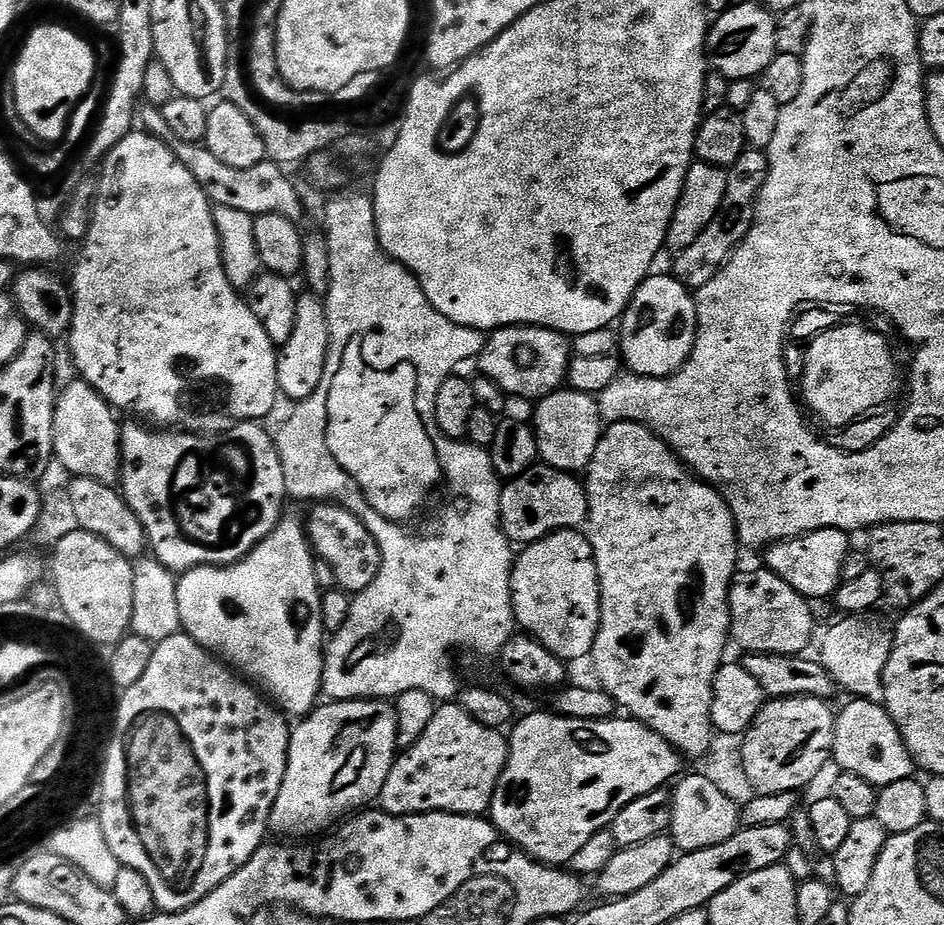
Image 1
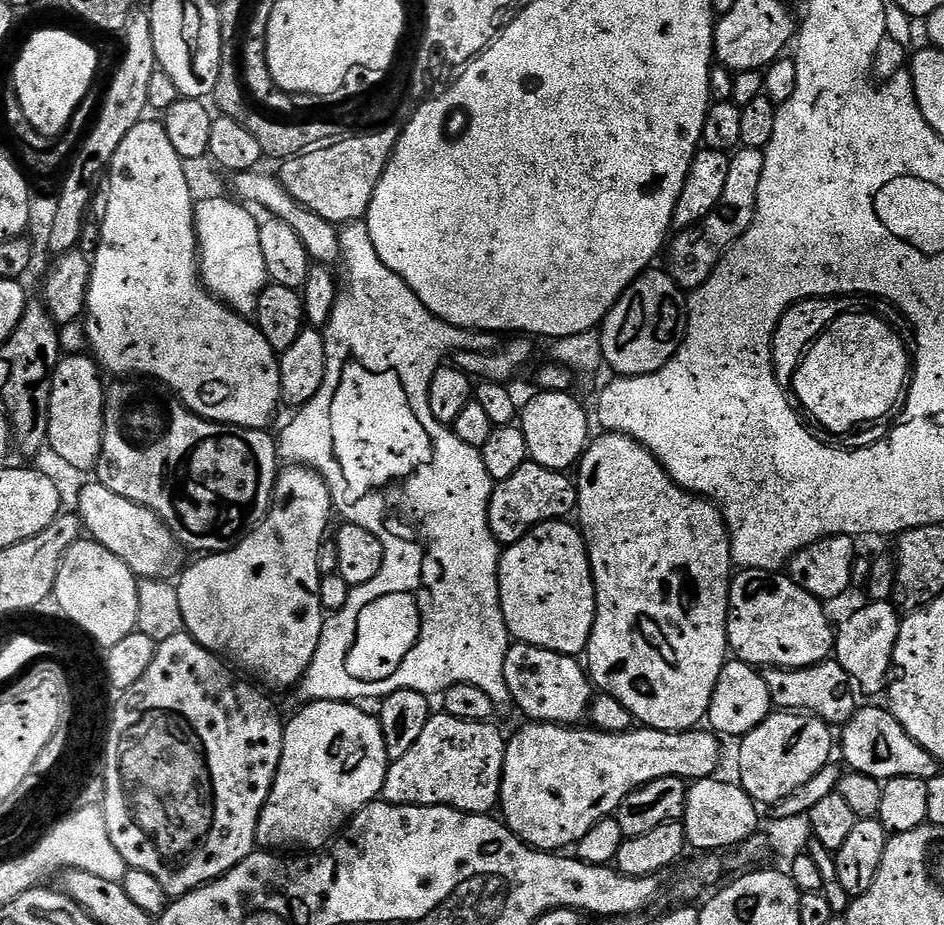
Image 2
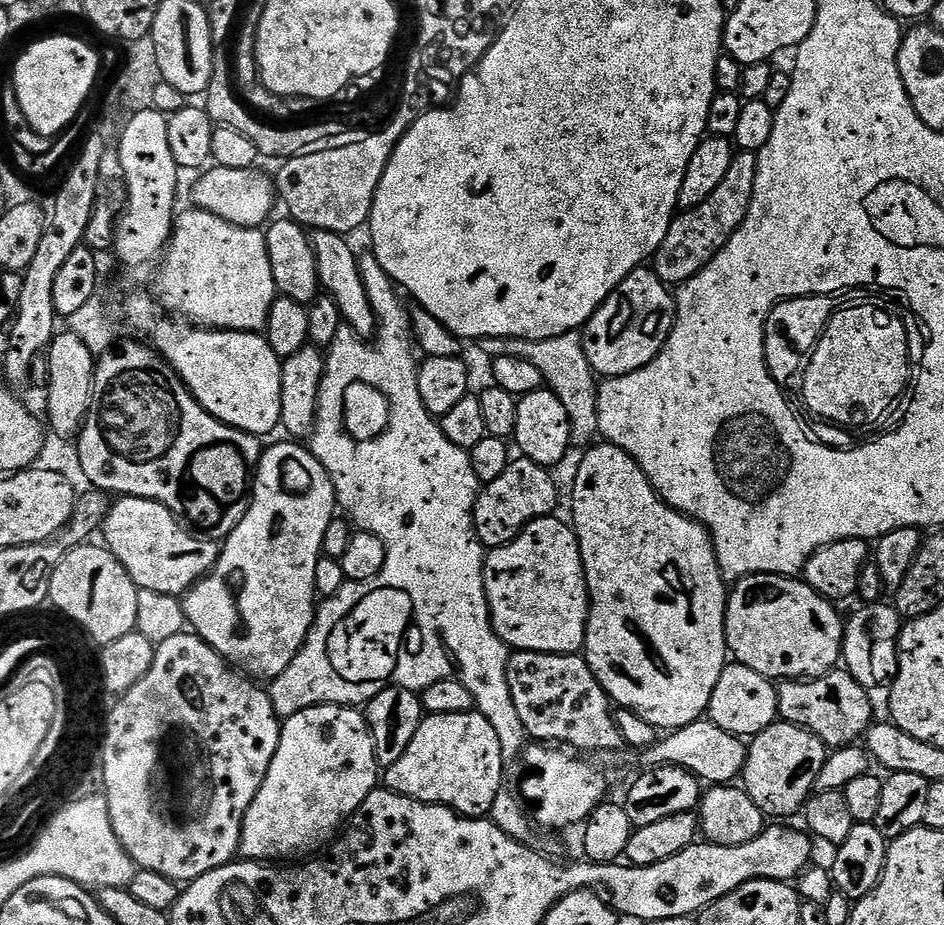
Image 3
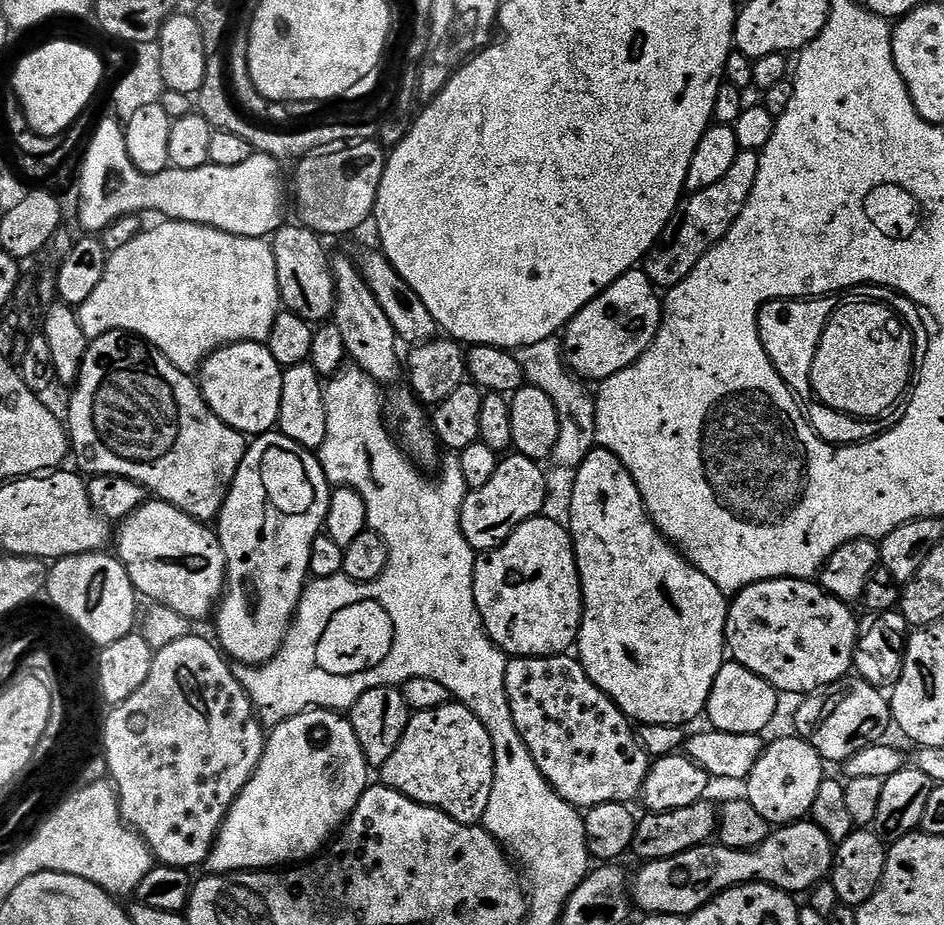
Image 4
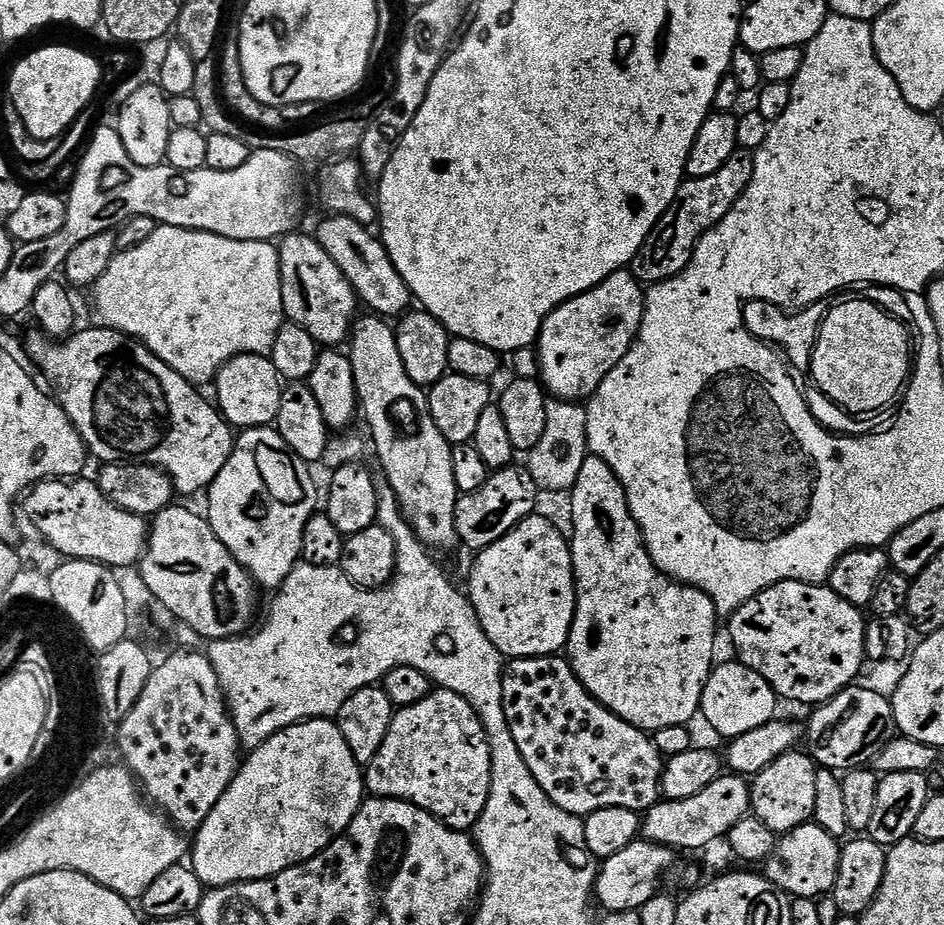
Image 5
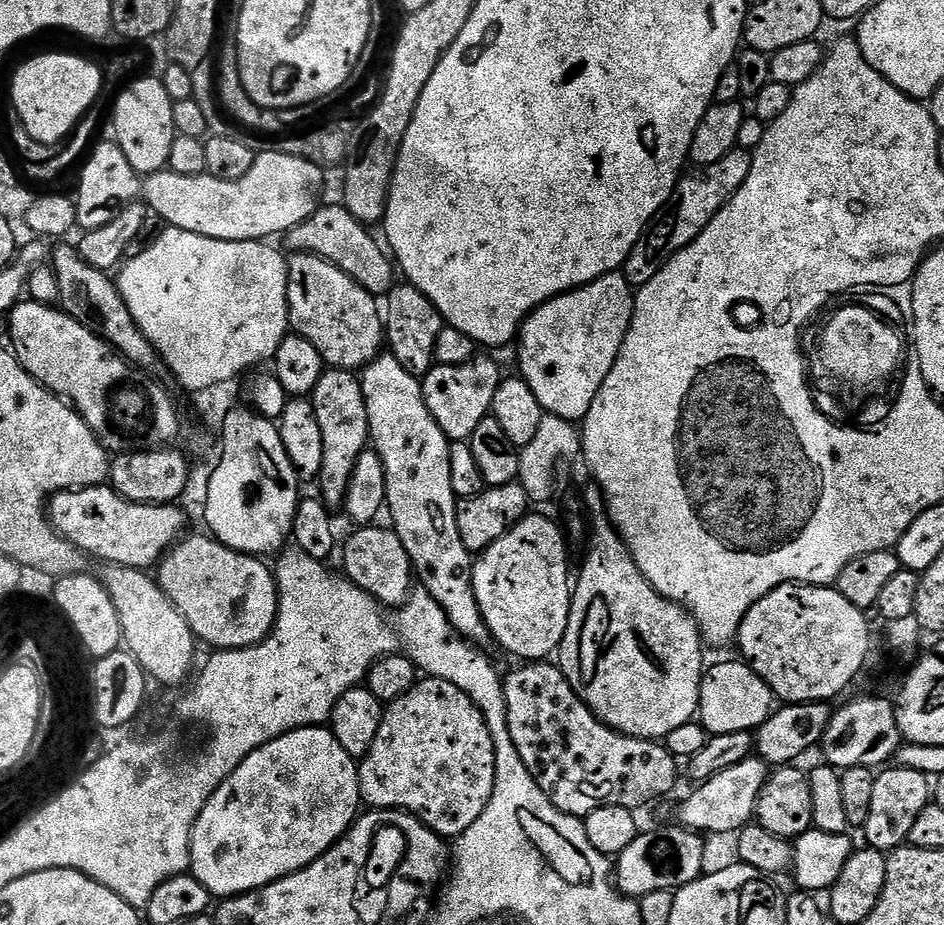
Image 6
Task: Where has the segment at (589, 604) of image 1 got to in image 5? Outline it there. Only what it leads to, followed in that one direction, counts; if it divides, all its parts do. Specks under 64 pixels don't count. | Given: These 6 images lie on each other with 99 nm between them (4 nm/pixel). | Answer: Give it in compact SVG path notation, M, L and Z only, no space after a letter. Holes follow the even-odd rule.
M530 515L506 538L475 553L472 573L468 576L466 595L478 614L486 638L494 642L505 658L521 656L554 656L567 645L576 613L576 575L572 573L570 541L538 515Z

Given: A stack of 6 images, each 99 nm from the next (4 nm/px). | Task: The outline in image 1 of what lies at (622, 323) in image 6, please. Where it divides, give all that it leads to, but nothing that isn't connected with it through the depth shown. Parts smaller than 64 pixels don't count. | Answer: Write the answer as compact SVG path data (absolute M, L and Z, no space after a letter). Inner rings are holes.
M650 274L618 321L618 352L631 375L649 380L672 376L688 363L696 345L696 297L675 276Z

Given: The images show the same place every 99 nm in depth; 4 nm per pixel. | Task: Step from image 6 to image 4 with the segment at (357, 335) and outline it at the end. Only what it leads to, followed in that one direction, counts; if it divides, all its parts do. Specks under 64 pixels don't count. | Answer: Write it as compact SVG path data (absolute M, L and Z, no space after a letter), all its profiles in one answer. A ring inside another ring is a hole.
M296 222L287 224L277 228L270 240L278 270L280 303L287 311L298 314L306 321L327 321L336 301L330 252L324 249L325 241L315 232Z

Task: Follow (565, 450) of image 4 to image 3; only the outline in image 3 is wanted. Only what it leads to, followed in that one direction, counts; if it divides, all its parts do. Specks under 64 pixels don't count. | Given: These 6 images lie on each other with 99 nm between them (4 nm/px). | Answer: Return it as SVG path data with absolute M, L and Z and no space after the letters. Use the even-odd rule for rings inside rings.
M579 331L567 332L557 338L542 340L482 339L478 342L481 352L493 360L498 357L521 357L538 367L544 383L566 408L571 422L572 442L575 446L589 447L599 435L598 392L599 381L586 358L583 335Z

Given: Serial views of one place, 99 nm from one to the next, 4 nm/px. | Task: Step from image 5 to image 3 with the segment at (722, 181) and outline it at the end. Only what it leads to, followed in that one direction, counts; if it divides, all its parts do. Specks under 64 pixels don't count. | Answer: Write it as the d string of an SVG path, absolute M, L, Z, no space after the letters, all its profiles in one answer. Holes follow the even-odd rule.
M737 151L730 162L730 170L726 170L722 186L718 186L718 190L714 190L714 194L706 198L706 202L693 208L685 208L673 216L670 230L666 230L666 238L662 238L662 246L658 246L650 264L661 282L669 286L685 284L711 262L714 254L718 254L718 250L722 250L726 242L730 242L750 210L756 177L756 158L757 153Z

